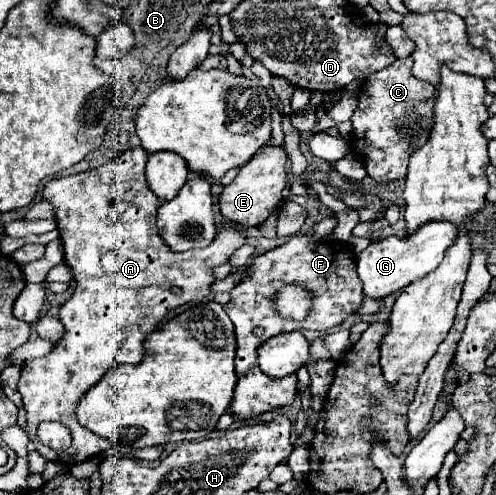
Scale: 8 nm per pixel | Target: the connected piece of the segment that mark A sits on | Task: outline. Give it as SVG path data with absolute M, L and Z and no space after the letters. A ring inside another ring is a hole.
M134 148L120 154L120 158L116 158L114 162L104 164L96 170L50 180L42 190L42 198L48 200L56 210L56 226L64 246L64 262L72 270L76 288L60 308L60 320L66 322L66 336L56 346L56 350L50 352L48 356L32 358L26 364L22 364L18 392L22 394L24 408L26 408L30 440L38 446L38 452L46 460L60 462L64 466L74 466L84 462L84 456L92 458L92 446L84 442L84 426L80 426L76 420L78 400L112 366L120 362L140 362L144 358L146 334L154 332L170 310L186 302L202 302L210 294L210 286L216 282L216 276L212 272L214 266L228 262L232 252L242 244L246 244L246 238L238 228L224 226L216 234L216 240L202 250L180 252L180 254L168 252L168 248L164 248L164 242L158 238L156 232L156 210L160 200L152 194L144 178L146 160L148 154L142 148ZM172 288L180 288L180 292L176 294ZM42 420L62 422L72 434L72 446L62 452L44 446L36 434L38 424Z

